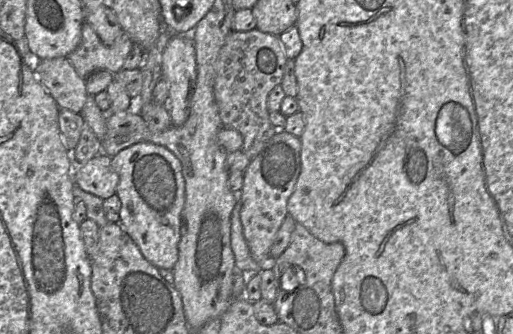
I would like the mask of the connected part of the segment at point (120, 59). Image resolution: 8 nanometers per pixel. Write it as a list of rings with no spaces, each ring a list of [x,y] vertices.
[[[85,21],[78,47],[66,58],[76,73],[86,80],[99,70],[107,70],[112,74],[118,73],[123,69],[126,57],[135,46],[136,44],[126,32],[119,35],[111,46],[106,46],[92,26]]]

